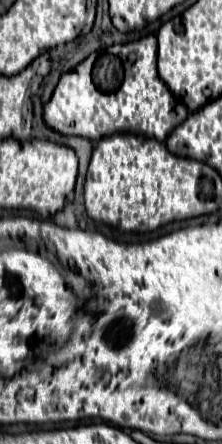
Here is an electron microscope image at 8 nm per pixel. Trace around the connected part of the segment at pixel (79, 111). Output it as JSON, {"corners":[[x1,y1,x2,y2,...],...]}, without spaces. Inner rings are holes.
{"corners":[[149,34,141,40,119,44,113,50,113,54,109,56,109,60,105,58,105,62,99,62,101,56,103,54,95,52,95,54,87,56,79,66,75,66,73,70,69,70,61,76,51,100,45,104,47,126,51,126,53,130,57,130,61,134,77,134,77,136,85,136,89,140,101,140,103,136,109,136,115,132,131,132,131,134,143,134,147,138,157,138,157,140,165,142,167,134,179,122,183,122,187,118,189,110,185,108,185,104,181,100,177,100,173,96,173,92,165,86,165,82,157,74,157,38,153,34]]}

